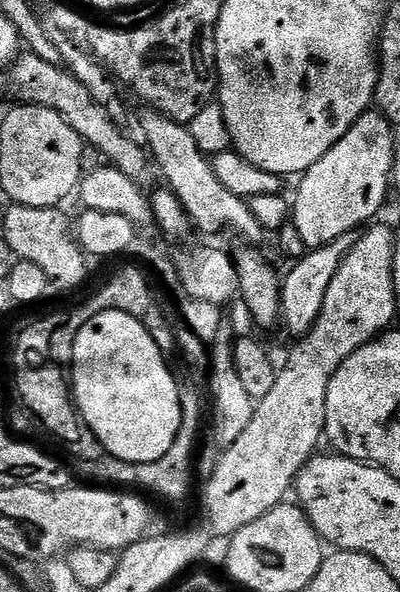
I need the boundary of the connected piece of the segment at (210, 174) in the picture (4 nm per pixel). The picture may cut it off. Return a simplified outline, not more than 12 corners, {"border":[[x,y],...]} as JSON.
{"border":[[136,122],[165,185],[206,234],[264,237],[247,199],[216,177],[189,125]]}

